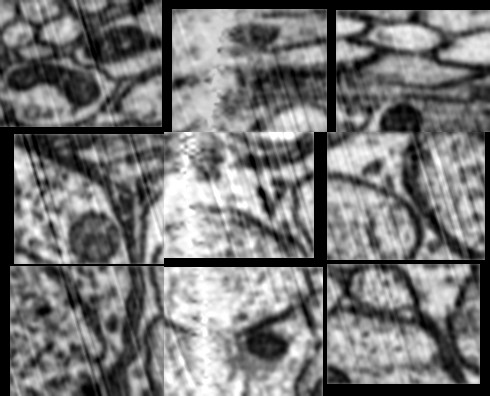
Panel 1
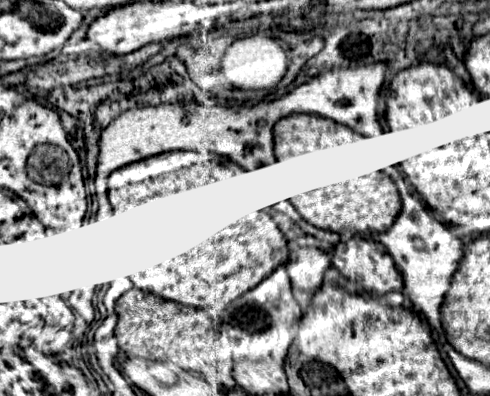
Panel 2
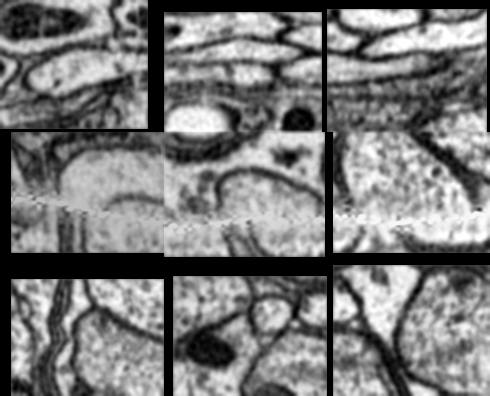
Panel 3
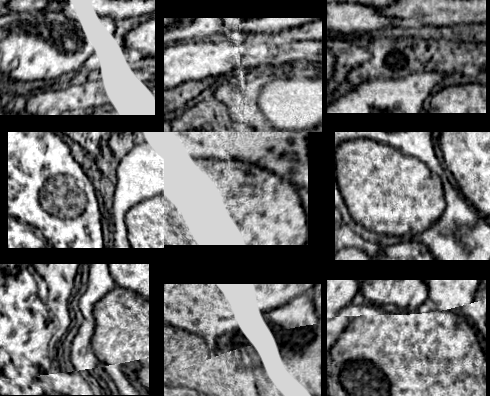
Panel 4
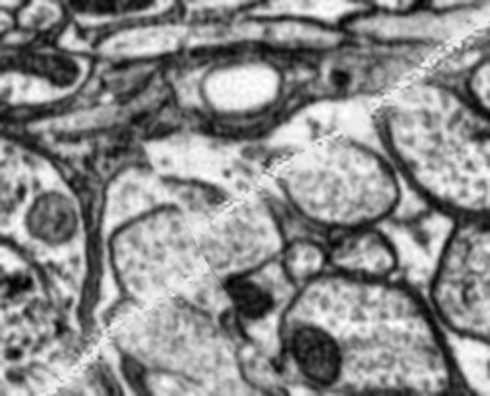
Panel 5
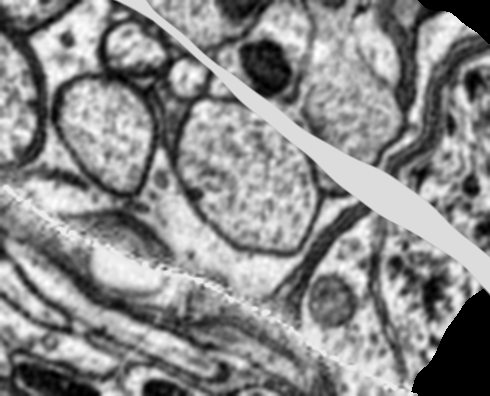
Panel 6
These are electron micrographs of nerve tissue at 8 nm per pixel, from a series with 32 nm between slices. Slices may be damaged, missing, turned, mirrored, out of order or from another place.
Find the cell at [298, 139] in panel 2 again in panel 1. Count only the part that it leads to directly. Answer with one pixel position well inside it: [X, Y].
[358, 226]

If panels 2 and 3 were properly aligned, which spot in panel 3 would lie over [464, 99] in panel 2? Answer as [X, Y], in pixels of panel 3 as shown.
[416, 151]

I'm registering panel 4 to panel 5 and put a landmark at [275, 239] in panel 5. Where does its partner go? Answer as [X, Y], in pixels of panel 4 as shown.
[301, 231]

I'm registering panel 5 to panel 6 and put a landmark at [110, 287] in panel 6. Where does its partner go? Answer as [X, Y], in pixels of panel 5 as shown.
[244, 60]

